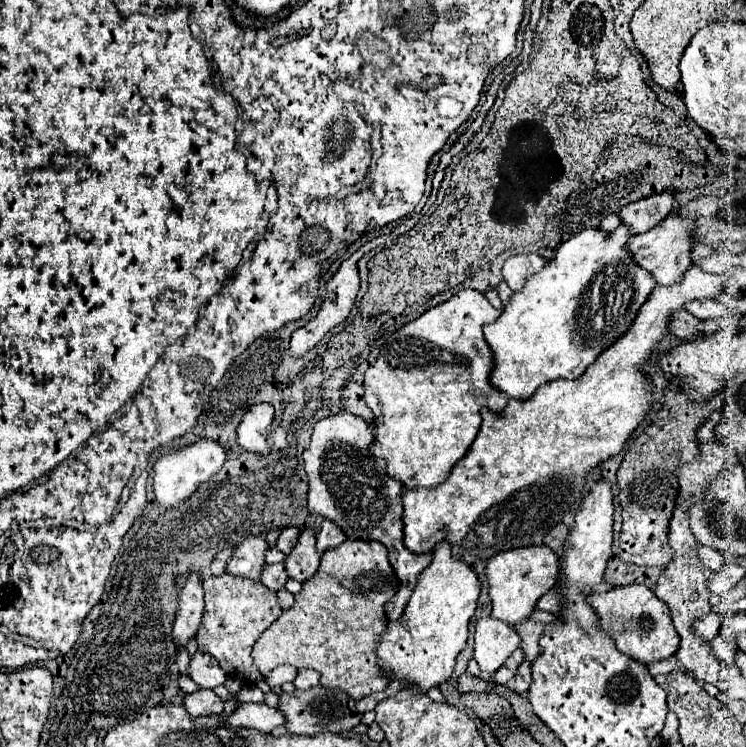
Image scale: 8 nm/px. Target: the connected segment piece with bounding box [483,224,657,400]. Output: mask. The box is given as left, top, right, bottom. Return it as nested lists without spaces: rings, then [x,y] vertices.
[[[623,224],[607,238],[601,230],[593,228],[575,234],[561,244],[555,258],[545,264],[545,270],[525,280],[523,290],[511,296],[501,316],[483,326],[483,336],[493,350],[493,370],[489,374],[493,388],[507,394],[507,398],[525,400],[531,398],[539,386],[551,380],[577,380],[607,346],[617,342],[631,328],[639,308],[645,304],[657,282],[653,282],[653,276],[639,270],[633,258],[629,258],[629,252],[625,250],[629,236],[627,226]]]

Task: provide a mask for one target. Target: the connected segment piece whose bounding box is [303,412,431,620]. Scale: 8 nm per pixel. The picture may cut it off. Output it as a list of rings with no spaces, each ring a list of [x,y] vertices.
[[[349,412],[331,414],[313,426],[309,448],[303,452],[303,462],[305,462],[303,468],[309,478],[307,508],[311,514],[321,514],[321,516],[333,520],[335,524],[339,524],[341,530],[351,540],[369,538],[369,540],[377,540],[387,546],[391,568],[395,570],[395,576],[399,578],[399,588],[397,588],[395,596],[385,602],[385,614],[389,620],[397,620],[397,618],[401,618],[401,612],[405,610],[405,604],[409,602],[409,598],[415,590],[417,576],[431,564],[431,554],[409,554],[409,550],[405,550],[405,546],[401,542],[401,492],[403,490],[401,490],[401,484],[393,482],[387,476],[385,460],[377,458],[369,452],[369,442],[373,442],[371,426],[363,418],[349,414]]]

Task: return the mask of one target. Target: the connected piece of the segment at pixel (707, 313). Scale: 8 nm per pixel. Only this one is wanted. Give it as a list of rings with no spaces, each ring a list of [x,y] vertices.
[[[693,300],[693,302],[687,302],[685,310],[691,312],[699,320],[717,320],[717,318],[727,316],[727,312],[729,312],[723,304],[713,302],[713,300]]]

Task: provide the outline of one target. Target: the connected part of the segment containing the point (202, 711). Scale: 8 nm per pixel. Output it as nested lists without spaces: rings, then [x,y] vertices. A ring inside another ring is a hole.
[[[199,688],[193,694],[185,694],[183,706],[193,718],[197,718],[197,716],[221,716],[223,714],[223,700],[213,690]]]

